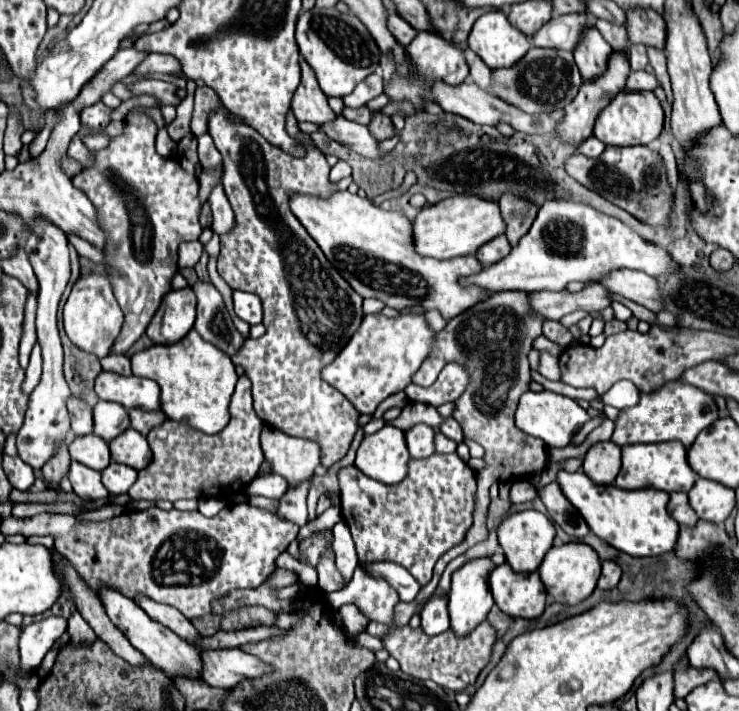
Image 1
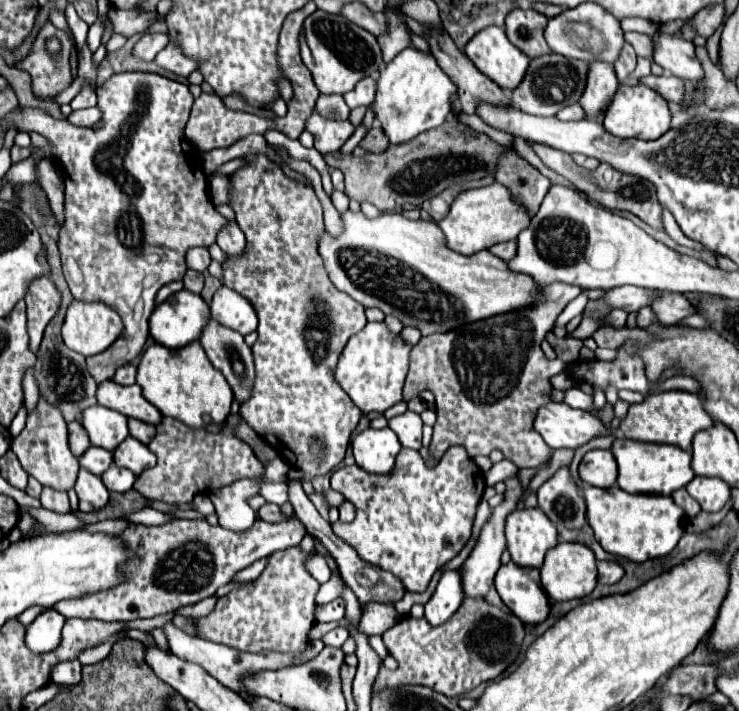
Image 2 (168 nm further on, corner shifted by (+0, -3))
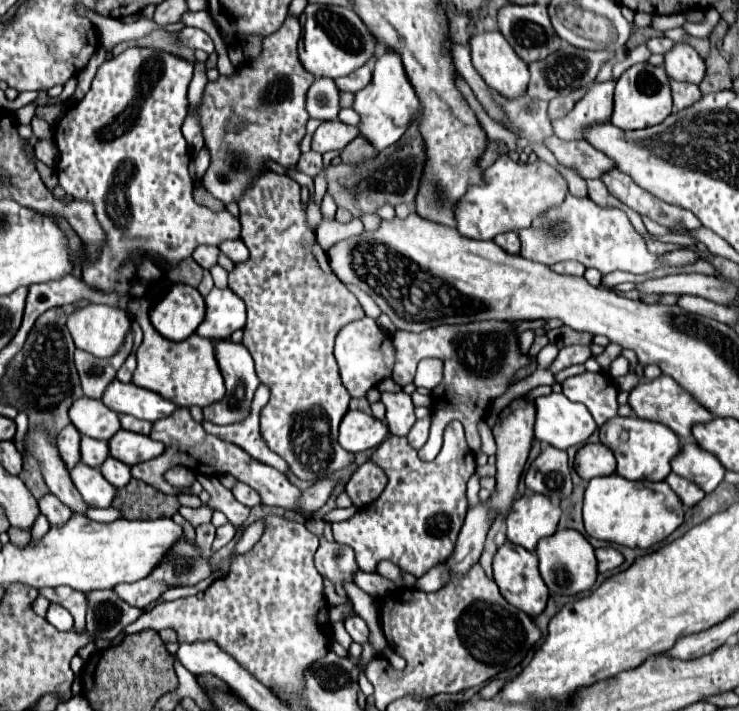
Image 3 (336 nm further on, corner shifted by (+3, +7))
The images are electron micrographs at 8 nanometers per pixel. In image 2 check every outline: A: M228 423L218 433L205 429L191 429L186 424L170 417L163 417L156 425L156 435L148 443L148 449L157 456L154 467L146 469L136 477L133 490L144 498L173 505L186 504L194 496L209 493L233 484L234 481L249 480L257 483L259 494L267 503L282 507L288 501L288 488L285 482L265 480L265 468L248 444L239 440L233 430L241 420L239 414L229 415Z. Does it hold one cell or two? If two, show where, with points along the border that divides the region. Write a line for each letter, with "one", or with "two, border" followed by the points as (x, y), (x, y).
A: one

